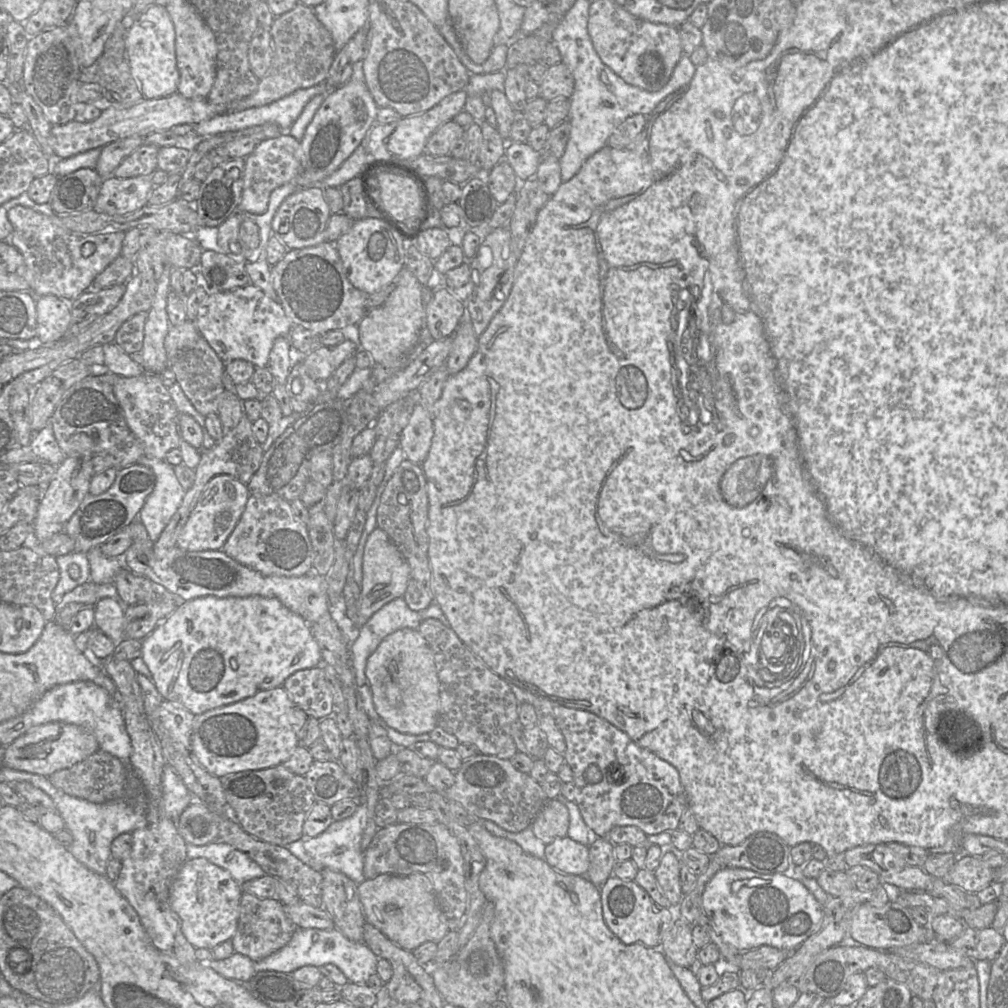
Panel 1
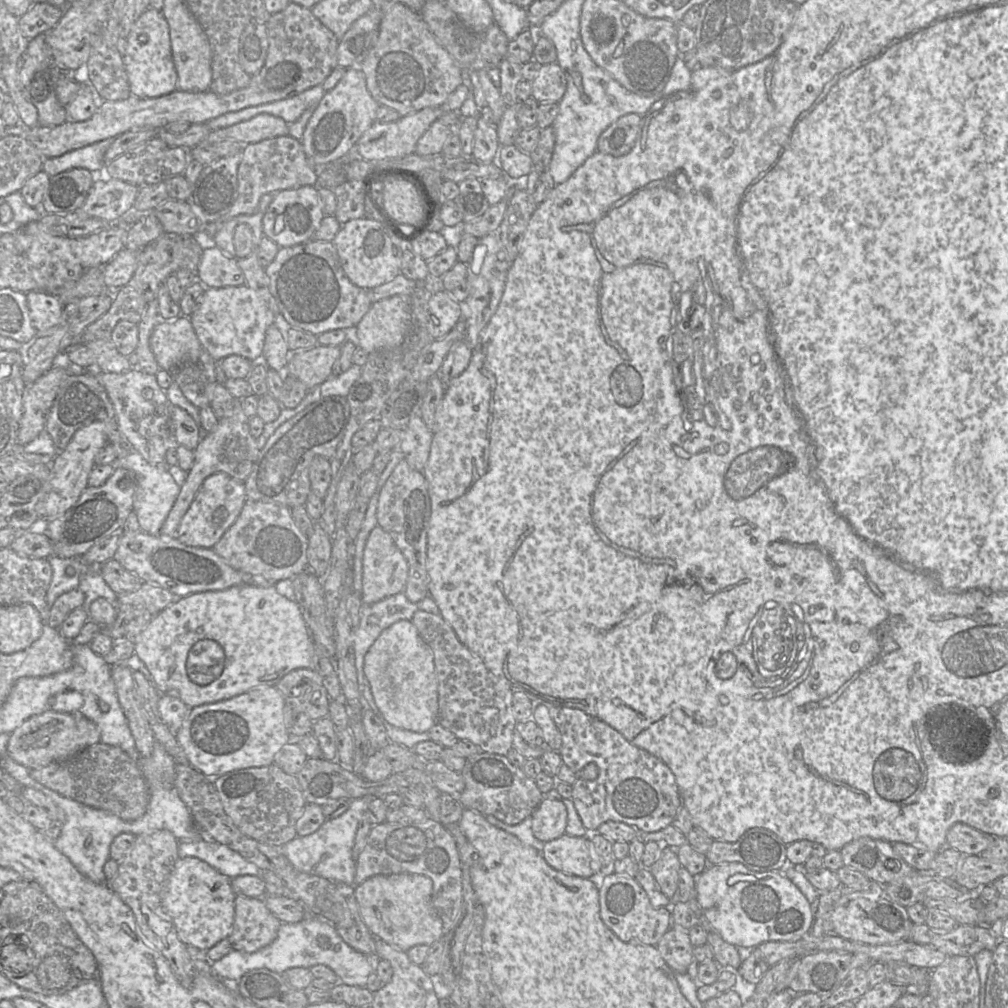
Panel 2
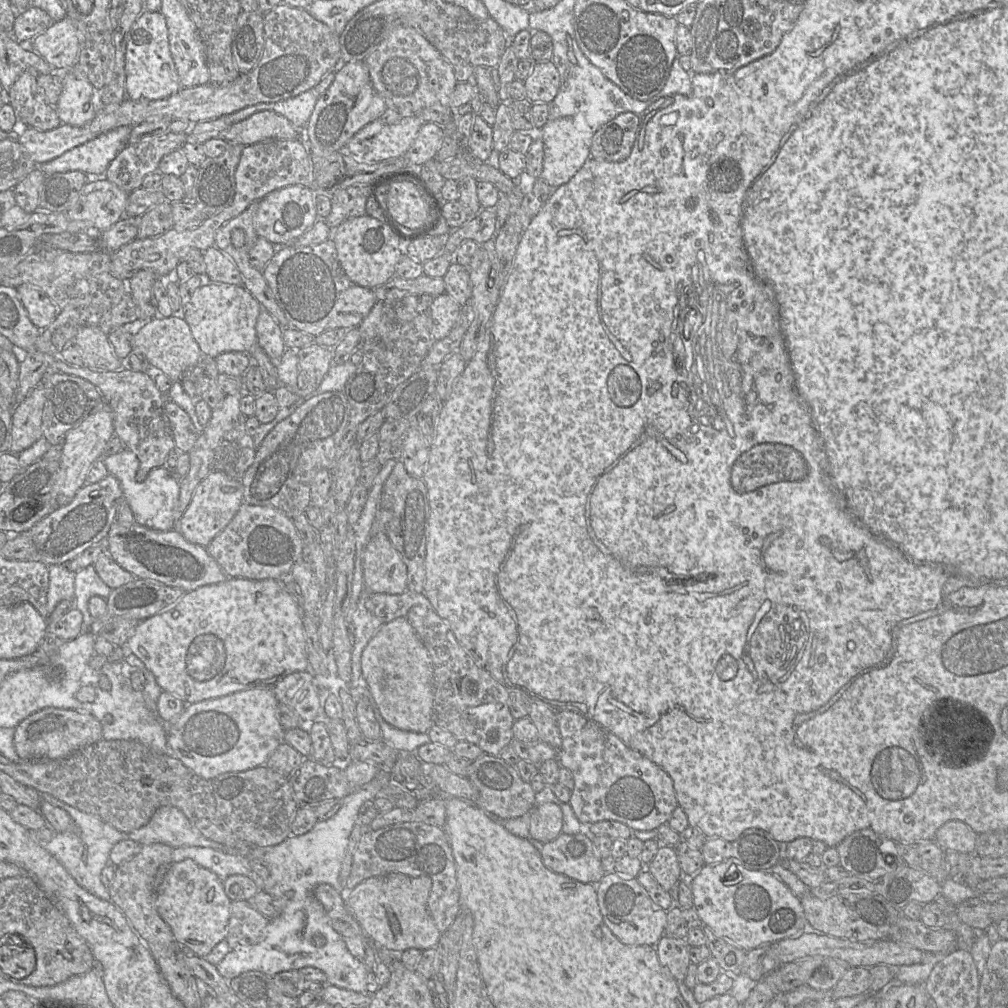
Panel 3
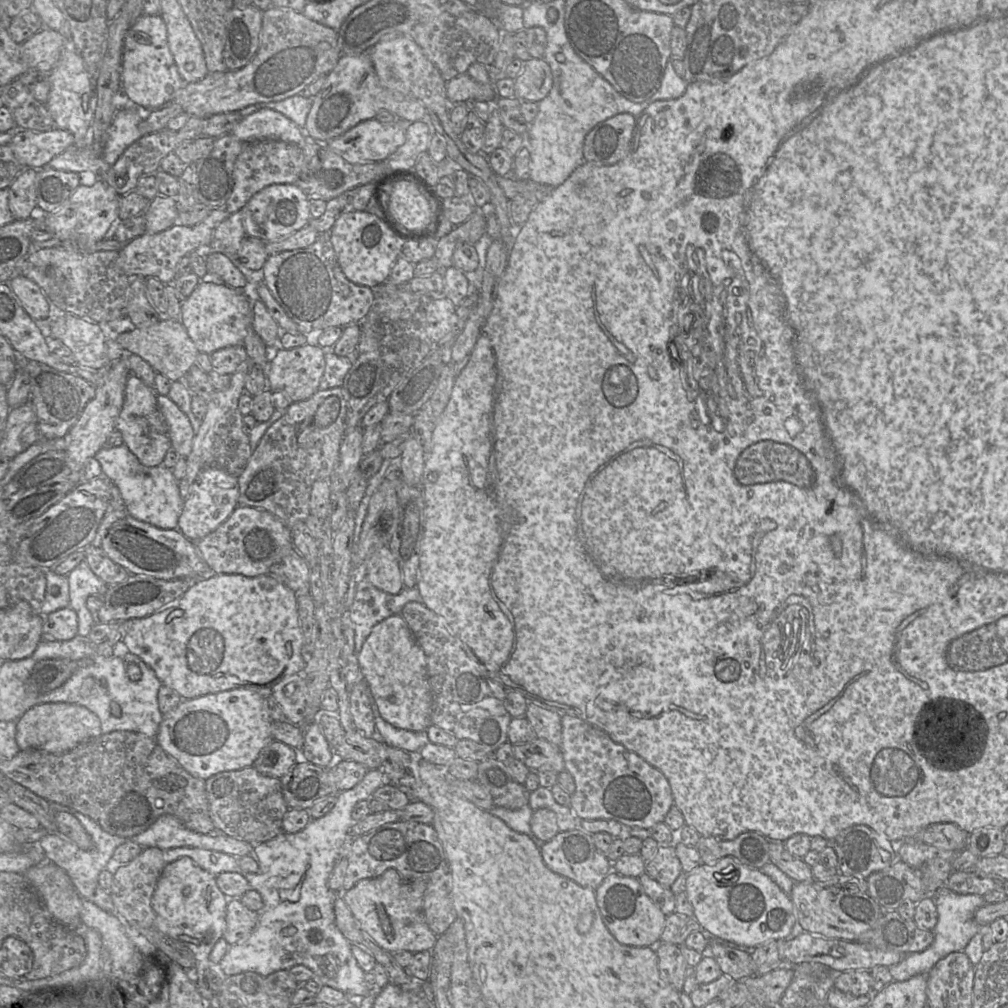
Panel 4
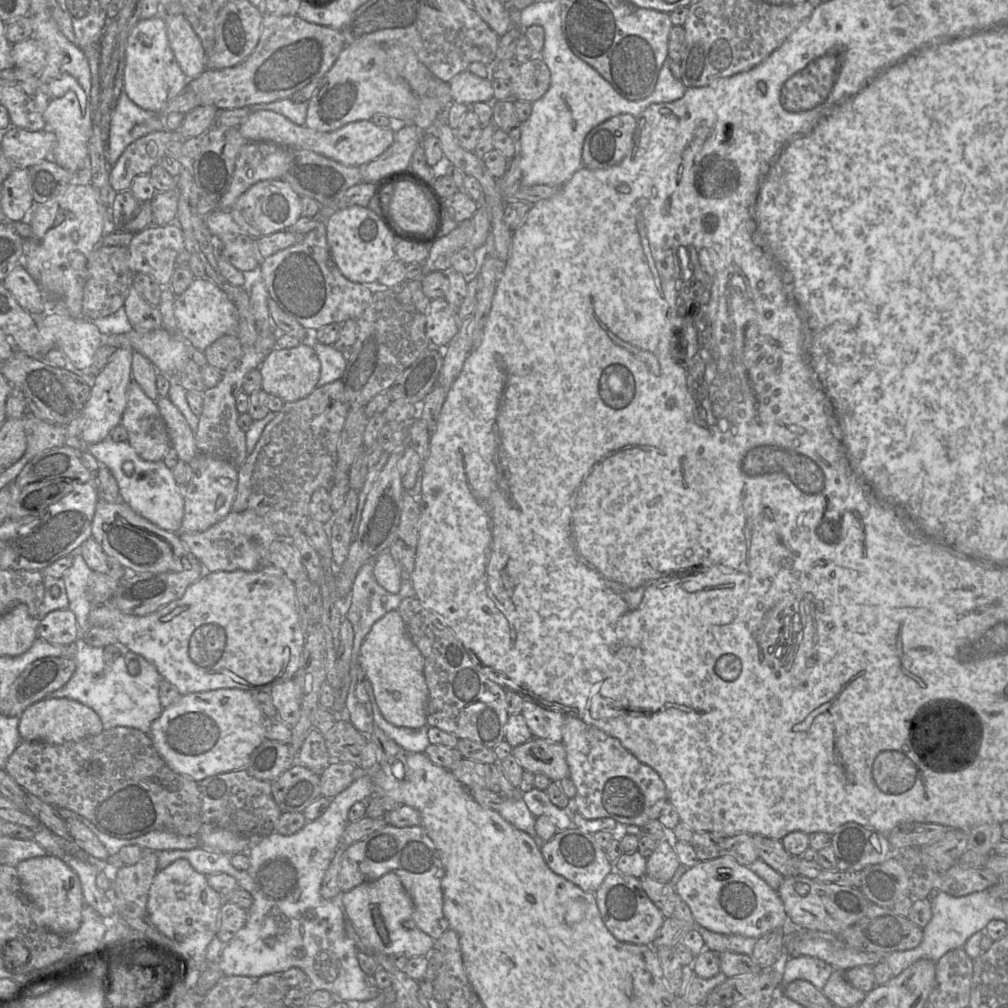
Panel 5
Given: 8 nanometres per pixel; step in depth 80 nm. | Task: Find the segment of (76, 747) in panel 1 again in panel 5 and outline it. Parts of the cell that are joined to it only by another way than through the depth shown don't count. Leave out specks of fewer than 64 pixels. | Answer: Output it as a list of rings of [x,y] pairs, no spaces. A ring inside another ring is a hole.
[[[45,698],[26,708],[19,716],[19,734],[24,741],[45,741],[63,744],[77,741],[103,731],[99,715],[90,707],[68,698]]]

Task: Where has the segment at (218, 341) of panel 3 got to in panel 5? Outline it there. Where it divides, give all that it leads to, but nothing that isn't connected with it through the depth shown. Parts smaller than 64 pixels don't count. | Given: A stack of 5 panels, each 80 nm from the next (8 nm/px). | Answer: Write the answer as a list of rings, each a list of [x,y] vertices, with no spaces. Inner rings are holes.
[[[195,278],[189,287],[174,301],[174,315],[177,332],[195,349],[204,351],[218,338],[226,334],[235,334],[239,314],[227,294],[209,279]]]

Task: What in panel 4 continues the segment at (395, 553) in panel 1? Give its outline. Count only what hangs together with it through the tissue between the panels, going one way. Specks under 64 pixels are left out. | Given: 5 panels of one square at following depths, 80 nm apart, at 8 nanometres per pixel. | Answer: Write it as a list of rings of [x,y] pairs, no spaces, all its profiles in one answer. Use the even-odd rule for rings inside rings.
[[[388,546],[375,551],[365,564],[365,577],[376,588],[398,594],[404,588],[402,573]]]

